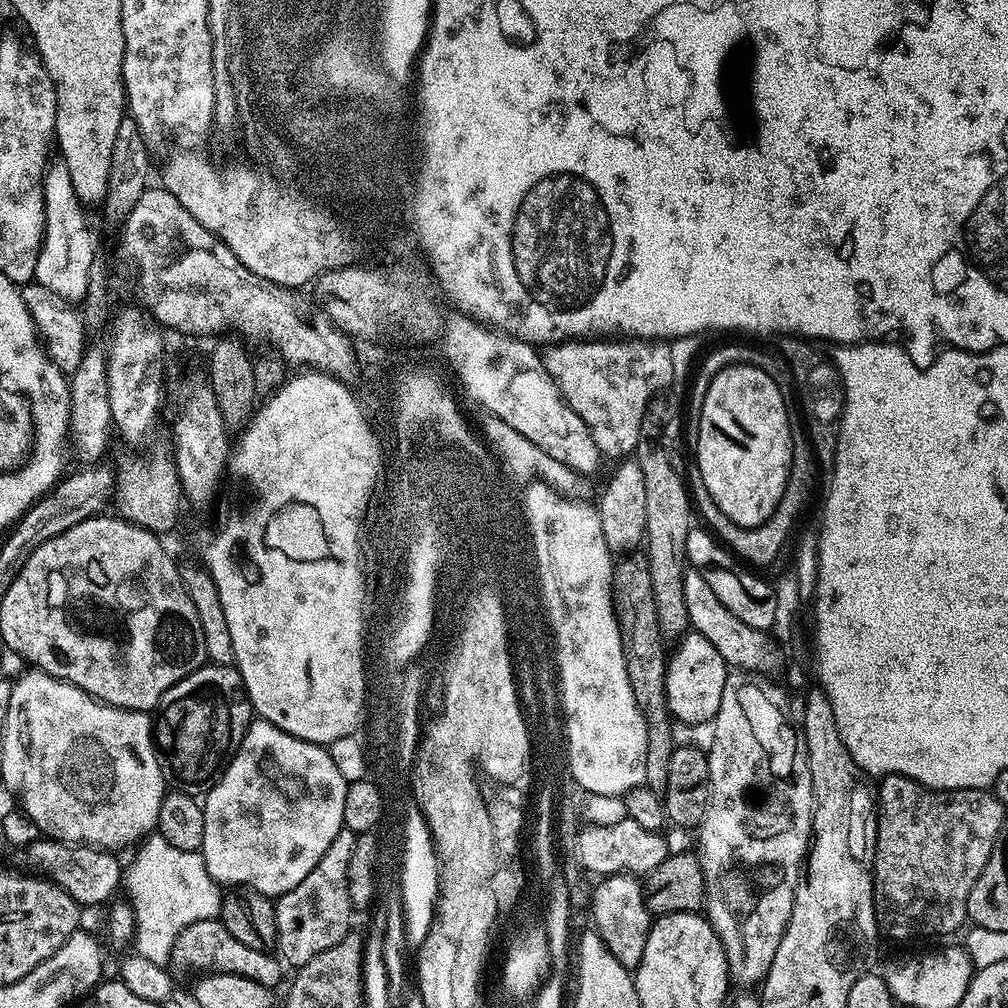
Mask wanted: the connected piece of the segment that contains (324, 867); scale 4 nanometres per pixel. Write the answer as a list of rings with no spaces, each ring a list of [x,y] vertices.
[[[341,828],[334,842],[330,842],[326,854],[322,854],[318,866],[314,866],[314,870],[310,870],[310,874],[294,886],[294,890],[275,901],[278,952],[293,966],[310,962],[310,958],[322,954],[322,950],[330,950],[330,946],[340,944],[353,927],[354,909],[350,902],[346,870],[350,866],[350,854],[354,854],[356,838],[357,833]]]

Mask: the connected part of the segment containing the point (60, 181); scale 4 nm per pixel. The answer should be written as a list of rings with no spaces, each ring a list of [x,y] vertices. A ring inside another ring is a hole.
[[[62,162],[49,167],[44,179],[44,245],[40,248],[36,263],[35,283],[54,290],[58,298],[69,302],[80,302],[87,292],[90,266],[98,251],[96,236],[84,217],[78,194],[74,194],[74,182]]]

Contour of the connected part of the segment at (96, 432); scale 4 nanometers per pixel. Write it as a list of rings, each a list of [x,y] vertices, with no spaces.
[[[89,347],[85,351],[78,370],[70,373],[70,418],[68,419],[67,443],[72,452],[81,460],[81,465],[96,466],[101,463],[108,448],[108,435],[114,432],[110,410],[110,395],[107,394],[107,362],[103,347]]]

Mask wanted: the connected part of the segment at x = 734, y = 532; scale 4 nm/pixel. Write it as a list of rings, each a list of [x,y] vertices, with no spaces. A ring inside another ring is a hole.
[[[796,398],[786,402],[786,412],[791,428],[791,470],[788,471],[786,490],[783,491],[783,496],[779,500],[774,514],[758,527],[742,527],[738,526],[732,519],[727,518],[726,514],[723,514],[722,510],[719,509],[718,504],[712,500],[710,504],[720,518],[710,520],[708,514],[701,515],[703,523],[719,538],[720,542],[743,563],[754,568],[766,566],[777,558],[794,526],[796,516],[801,512],[812,494],[816,482],[816,472],[818,473],[815,453],[807,436]]]

